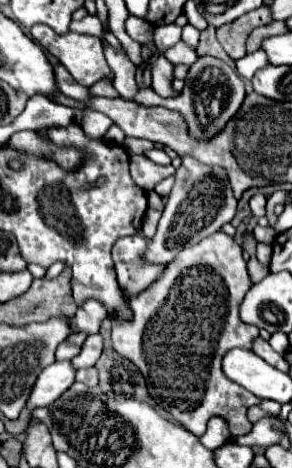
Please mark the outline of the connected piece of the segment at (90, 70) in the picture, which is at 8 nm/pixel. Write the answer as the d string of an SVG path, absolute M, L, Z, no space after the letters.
M33 26L31 36L69 70L75 82L89 88L103 78L113 80L113 72L103 58L99 38L75 32L57 34L49 26Z

